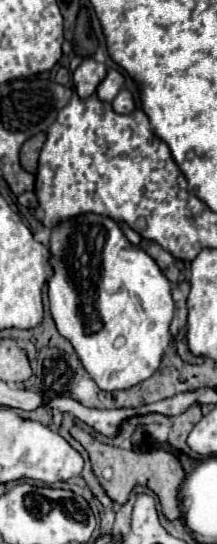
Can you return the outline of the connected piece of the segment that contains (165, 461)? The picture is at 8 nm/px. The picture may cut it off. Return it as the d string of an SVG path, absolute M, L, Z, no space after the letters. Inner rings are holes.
M72 427L70 435L88 451L90 455L90 463L92 463L92 473L96 475L98 483L102 485L102 489L106 491L106 495L118 503L124 505L132 493L132 489L138 483L144 483L150 491L154 491L160 499L162 505L162 513L166 515L168 521L178 521L180 519L180 487L184 483L184 469L178 461L178 457L174 453L168 451L152 451L152 453L136 453L136 451L124 451L120 447L112 447L112 445L104 445L100 441L96 441L88 431L80 429L80 427ZM110 467L114 471L112 481L102 481L102 471Z

